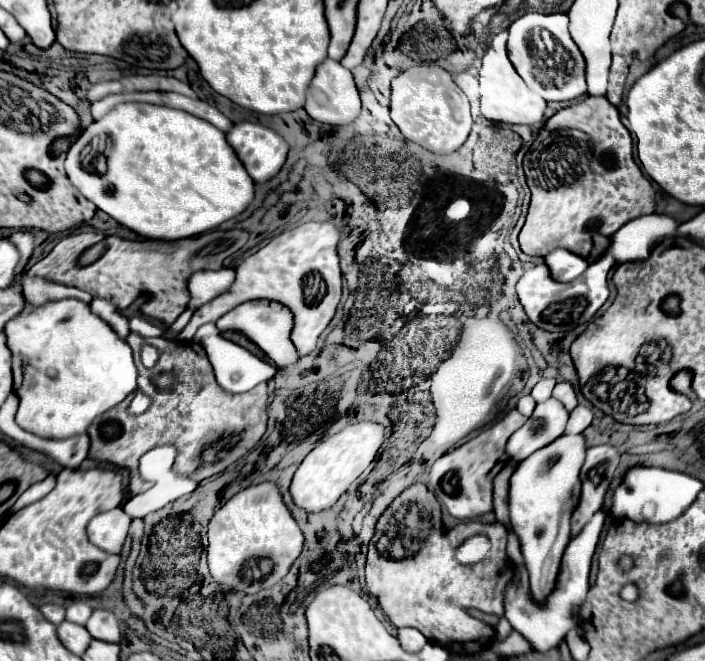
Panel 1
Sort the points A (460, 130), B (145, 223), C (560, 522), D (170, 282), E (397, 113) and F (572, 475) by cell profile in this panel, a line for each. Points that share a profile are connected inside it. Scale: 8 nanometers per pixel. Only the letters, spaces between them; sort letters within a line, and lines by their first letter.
A E
B
C F
D

